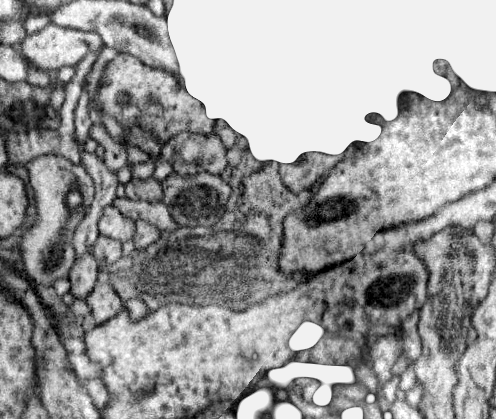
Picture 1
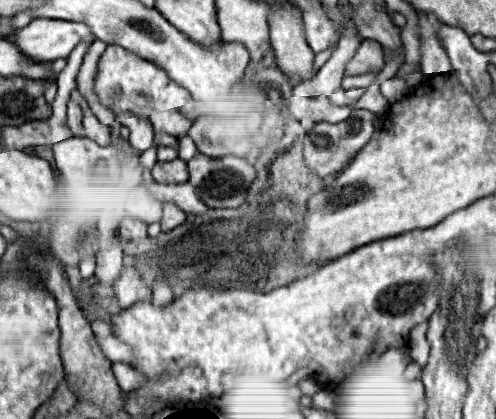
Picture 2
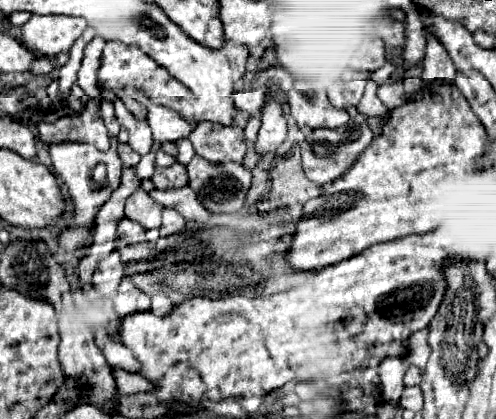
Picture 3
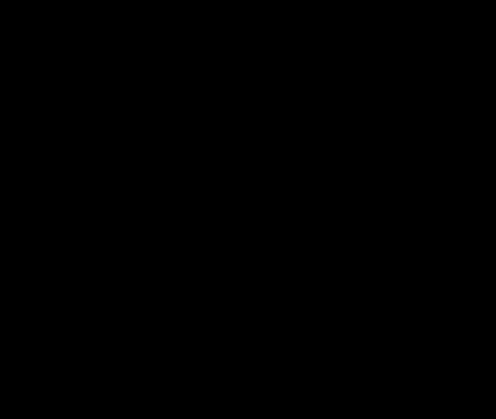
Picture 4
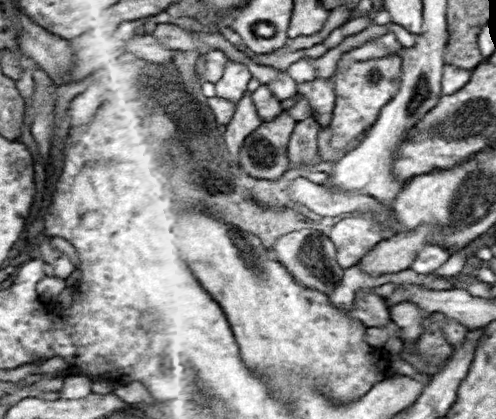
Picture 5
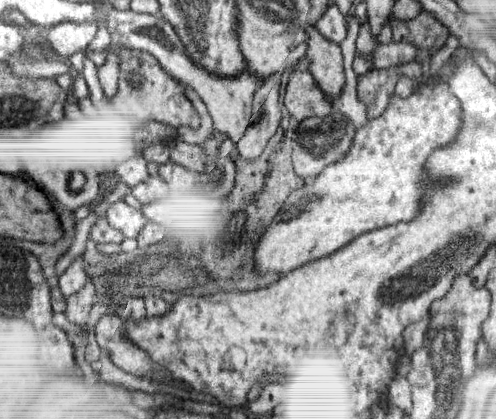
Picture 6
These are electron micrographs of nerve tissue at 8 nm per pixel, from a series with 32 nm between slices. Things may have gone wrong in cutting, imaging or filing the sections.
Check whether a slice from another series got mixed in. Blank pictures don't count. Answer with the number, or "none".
none

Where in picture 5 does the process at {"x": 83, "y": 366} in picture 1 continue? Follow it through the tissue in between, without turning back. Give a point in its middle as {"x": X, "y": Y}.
{"x": 81, "y": 110}

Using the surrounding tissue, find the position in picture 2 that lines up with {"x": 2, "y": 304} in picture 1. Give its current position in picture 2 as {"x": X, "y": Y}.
{"x": 28, "y": 286}

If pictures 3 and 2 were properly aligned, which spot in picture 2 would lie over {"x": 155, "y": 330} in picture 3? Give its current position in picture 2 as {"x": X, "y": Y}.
{"x": 156, "y": 325}

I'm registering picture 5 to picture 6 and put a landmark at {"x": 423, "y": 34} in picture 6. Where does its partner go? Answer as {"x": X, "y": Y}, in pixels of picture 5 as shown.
{"x": 428, "y": 349}

